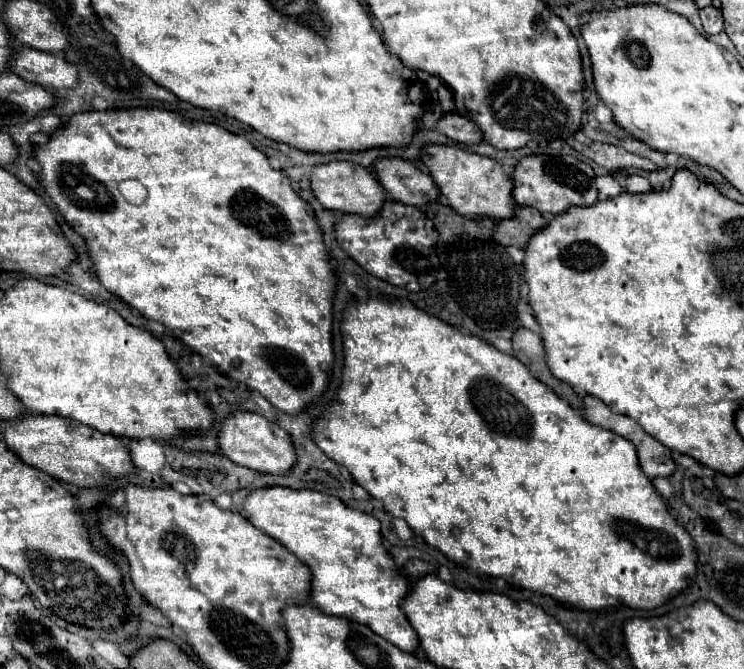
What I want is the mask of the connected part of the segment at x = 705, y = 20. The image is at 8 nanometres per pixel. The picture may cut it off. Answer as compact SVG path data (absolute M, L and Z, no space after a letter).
M704 7L700 9L700 19L702 19L702 25L704 25L704 31L708 35L714 35L714 33L722 33L724 31L724 19L722 19L722 13L720 9L716 7Z

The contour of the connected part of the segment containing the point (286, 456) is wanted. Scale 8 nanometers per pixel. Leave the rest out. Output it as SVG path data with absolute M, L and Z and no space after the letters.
M232 411L224 417L218 431L218 447L230 461L262 473L286 473L296 461L290 435L276 423L250 411Z

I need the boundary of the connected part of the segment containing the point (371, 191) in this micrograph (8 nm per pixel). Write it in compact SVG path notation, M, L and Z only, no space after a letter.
M328 161L328 163L316 165L310 175L310 189L326 209L332 209L338 213L358 213L368 217L368 215L374 215L386 201L386 193L382 191L374 175L350 161Z

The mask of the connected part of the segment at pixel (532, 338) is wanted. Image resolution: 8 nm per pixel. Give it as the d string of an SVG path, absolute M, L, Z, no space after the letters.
M518 327L512 335L512 355L516 359L520 359L534 377L542 377L542 381L544 381L544 377L548 377L550 371L544 363L542 339L538 333Z

